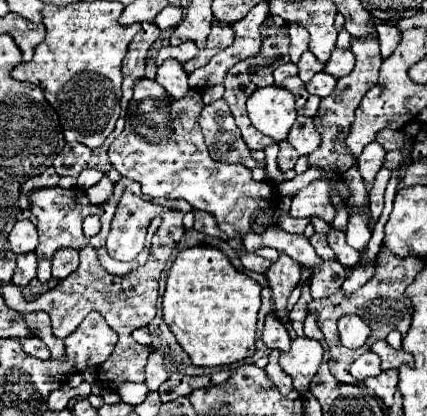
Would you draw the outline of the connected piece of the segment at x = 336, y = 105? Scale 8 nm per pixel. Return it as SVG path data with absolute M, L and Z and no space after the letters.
M373 35L373 39L353 39L351 41L351 51L357 59L355 63L355 69L347 75L347 77L341 77L337 81L337 87L335 91L321 99L321 105L319 105L319 111L317 115L313 117L315 121L315 127L317 131L321 133L321 147L315 149L311 155L309 155L309 165L315 165L315 167L323 167L323 169L331 169L331 171L345 171L349 169L355 161L353 157L349 155L349 151L345 151L345 135L349 131L349 125L353 123L353 113L355 113L355 107L361 103L363 95L377 83L377 75L379 75L379 67L381 67L381 61L383 57L379 55L379 43L377 43L377 35Z

